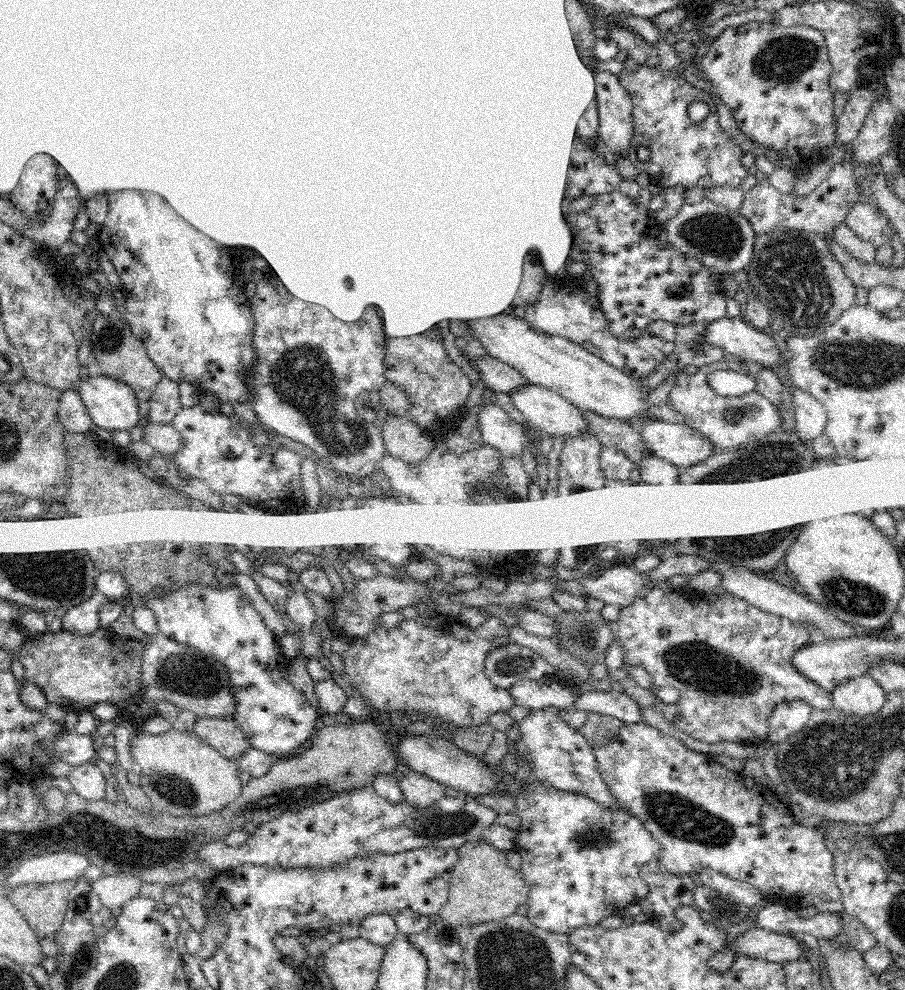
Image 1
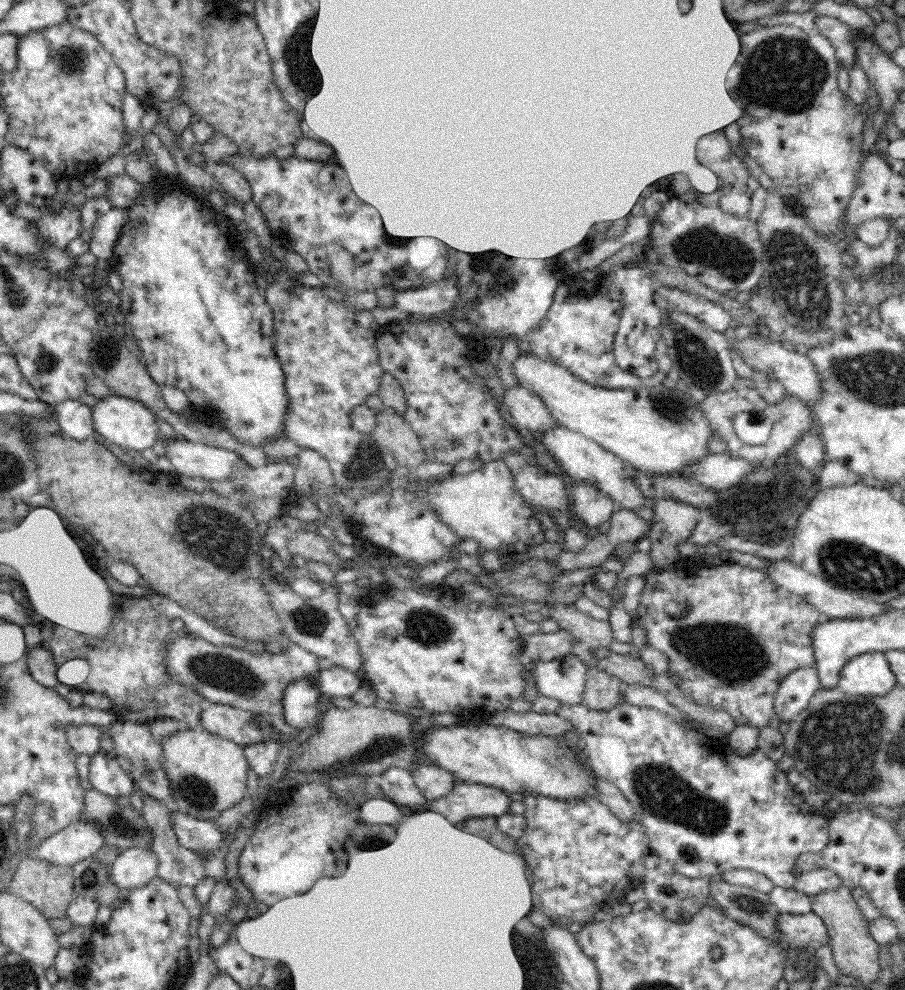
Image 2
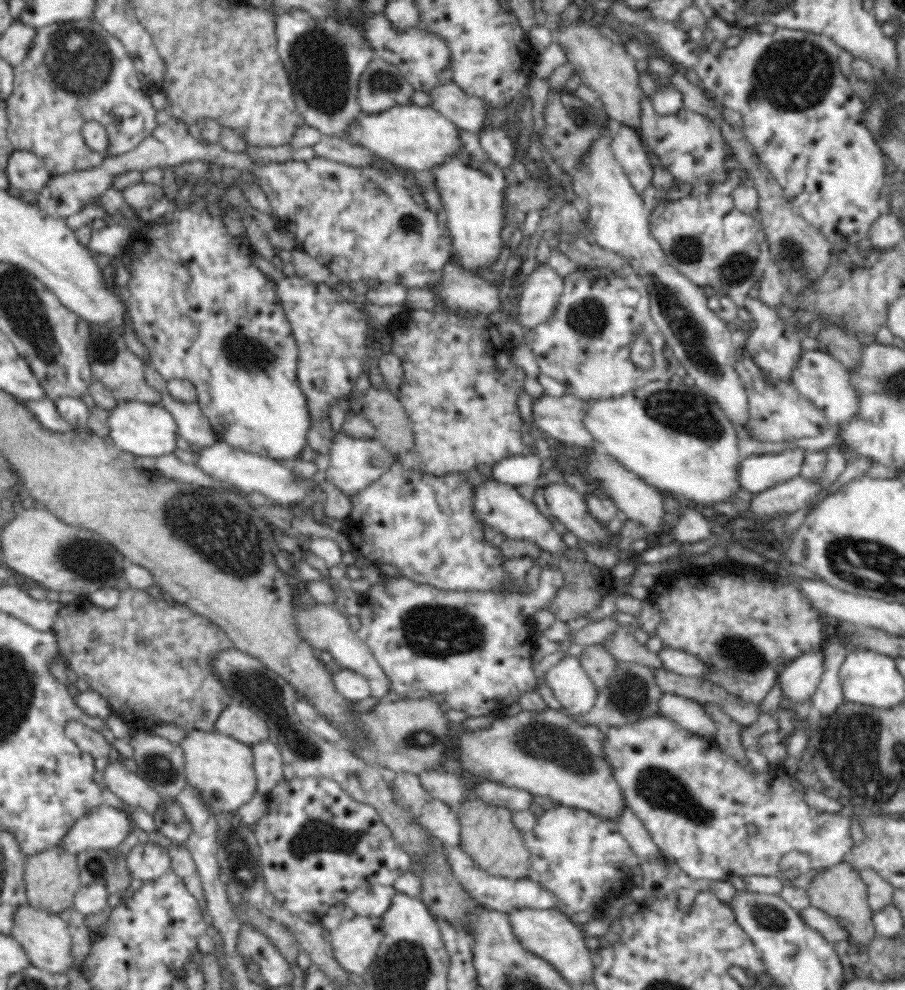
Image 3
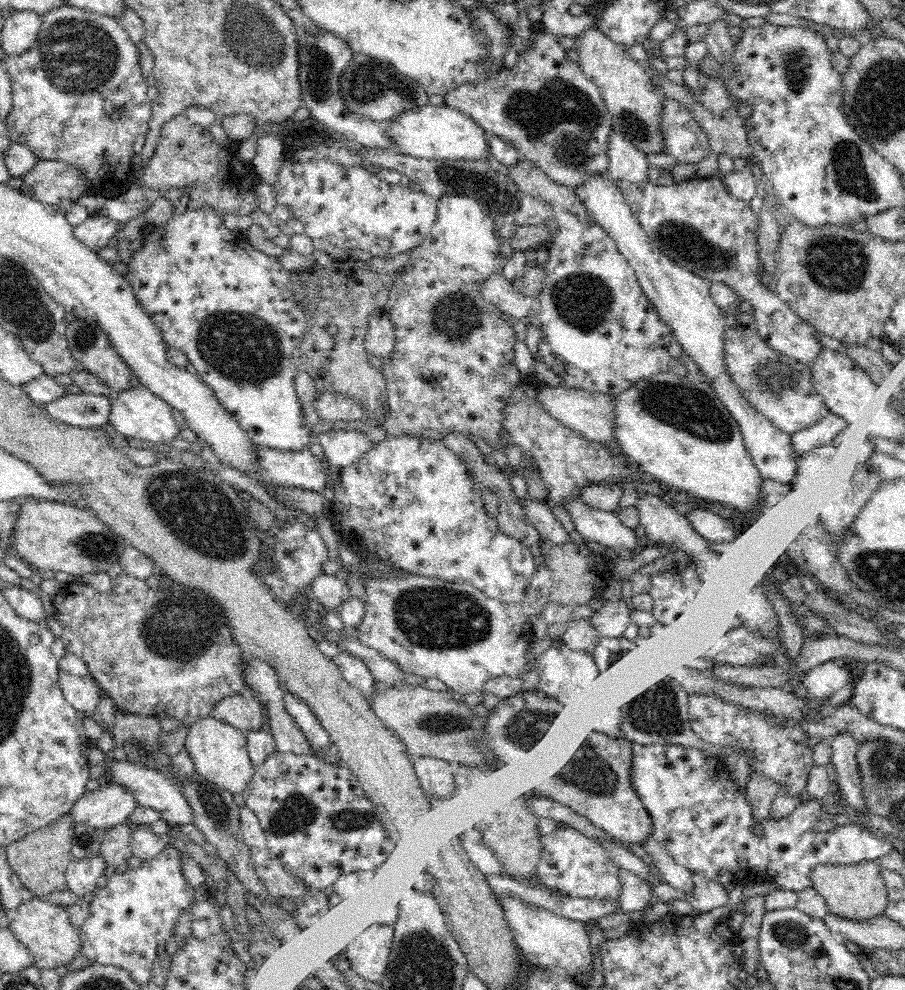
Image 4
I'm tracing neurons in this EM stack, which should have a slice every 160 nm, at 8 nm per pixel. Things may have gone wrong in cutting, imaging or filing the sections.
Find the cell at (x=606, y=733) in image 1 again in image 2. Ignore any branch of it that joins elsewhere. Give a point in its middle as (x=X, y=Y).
(x=603, y=691)

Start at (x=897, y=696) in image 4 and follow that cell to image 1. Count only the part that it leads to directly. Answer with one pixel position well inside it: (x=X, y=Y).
(x=862, y=696)

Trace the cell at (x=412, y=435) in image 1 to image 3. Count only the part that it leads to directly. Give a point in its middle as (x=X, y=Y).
(x=393, y=430)

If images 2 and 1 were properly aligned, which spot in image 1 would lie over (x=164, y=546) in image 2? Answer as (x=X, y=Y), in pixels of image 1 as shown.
(x=165, y=560)

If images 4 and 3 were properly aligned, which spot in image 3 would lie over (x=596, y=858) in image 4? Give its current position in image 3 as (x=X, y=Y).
(x=587, y=849)

